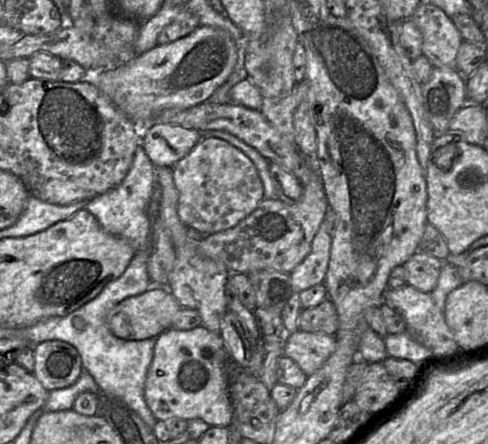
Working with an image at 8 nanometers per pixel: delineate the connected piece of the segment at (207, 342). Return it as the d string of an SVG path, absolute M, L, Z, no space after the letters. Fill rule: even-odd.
M198 326L191 330L170 328L162 332L154 346L144 397L156 420L201 419L210 426L230 428L232 405L229 395L230 354L220 333Z

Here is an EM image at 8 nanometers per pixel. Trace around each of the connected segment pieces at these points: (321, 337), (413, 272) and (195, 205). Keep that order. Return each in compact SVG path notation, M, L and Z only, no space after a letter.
M298 329L286 335L282 352L309 377L323 366L335 347L334 335L315 334Z
M417 251L403 266L408 285L426 293L435 289L442 269L440 259Z
M204 136L172 167L178 193L180 220L199 235L210 235L235 227L264 199L263 185L252 161L225 140Z

